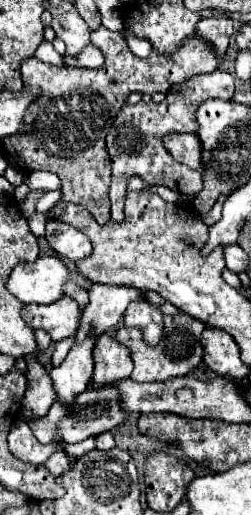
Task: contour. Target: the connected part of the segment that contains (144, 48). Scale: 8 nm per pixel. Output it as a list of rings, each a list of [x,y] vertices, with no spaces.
[[[125,33],[125,35],[127,35],[127,41],[129,41],[129,45],[131,45],[131,51],[133,51],[137,57],[141,57],[141,59],[149,59],[149,55],[151,55],[151,51],[153,51],[151,43],[149,43],[149,41],[143,41],[143,39],[135,39],[133,33],[131,33],[131,35]]]

